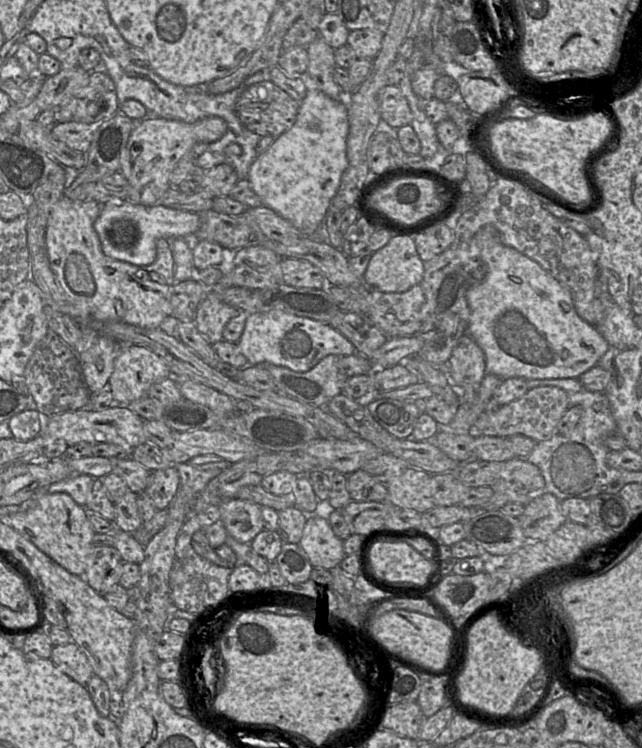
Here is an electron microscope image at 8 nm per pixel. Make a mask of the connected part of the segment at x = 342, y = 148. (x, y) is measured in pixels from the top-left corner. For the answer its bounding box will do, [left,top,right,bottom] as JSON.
[248,88,348,238]

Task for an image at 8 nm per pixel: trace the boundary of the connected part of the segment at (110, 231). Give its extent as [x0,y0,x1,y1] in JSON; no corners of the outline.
[93,202,201,266]

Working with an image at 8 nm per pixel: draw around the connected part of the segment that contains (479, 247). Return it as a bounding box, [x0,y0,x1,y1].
[467,226,609,379]

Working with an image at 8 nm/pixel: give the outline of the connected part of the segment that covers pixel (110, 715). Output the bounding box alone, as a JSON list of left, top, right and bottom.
[85,675,124,726]

